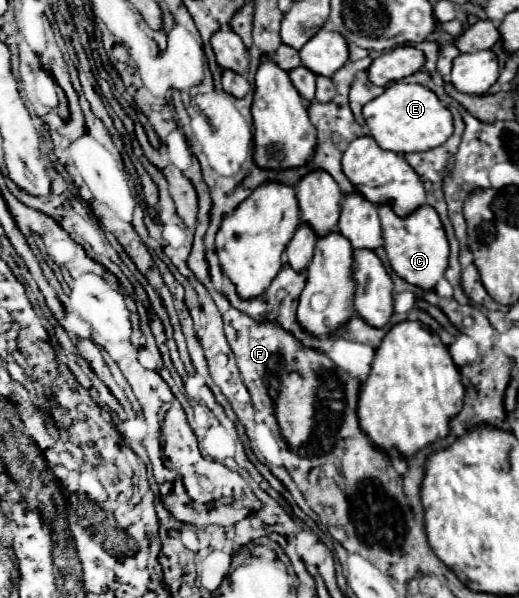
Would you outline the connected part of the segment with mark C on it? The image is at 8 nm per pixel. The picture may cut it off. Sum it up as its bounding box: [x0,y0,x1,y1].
[379,201,449,289]

